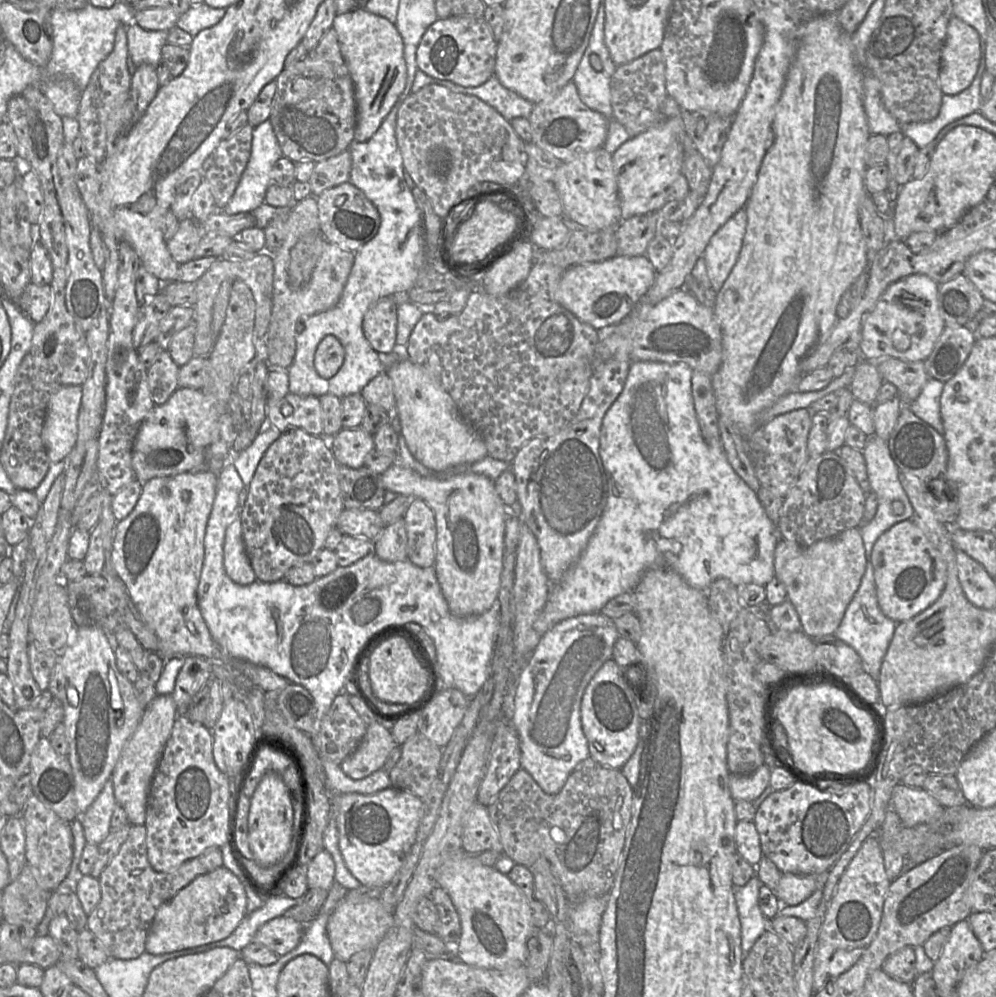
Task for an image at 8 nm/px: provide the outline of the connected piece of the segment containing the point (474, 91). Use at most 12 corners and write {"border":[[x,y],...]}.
{"border":[[495,75],[477,87],[441,83],[478,97],[509,122],[535,106],[505,88]]}

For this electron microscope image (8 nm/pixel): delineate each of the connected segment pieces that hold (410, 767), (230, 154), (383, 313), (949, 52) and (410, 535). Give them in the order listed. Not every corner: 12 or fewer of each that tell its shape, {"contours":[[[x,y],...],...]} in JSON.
{"contours":[[[419,732],[401,745],[391,786],[424,797],[442,749]],[[246,123],[222,139],[203,172],[218,210],[228,204],[250,158]],[[384,297],[362,329],[379,355],[396,346],[397,305]],[[952,16],[940,88],[956,95],[980,62],[978,32]],[[414,498],[404,513],[407,560],[435,564],[436,520]]]}

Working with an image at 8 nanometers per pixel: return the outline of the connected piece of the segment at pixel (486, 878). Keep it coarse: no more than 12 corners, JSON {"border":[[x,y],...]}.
{"border":[[461,851],[437,871],[456,959],[526,965],[540,931],[507,874]]}

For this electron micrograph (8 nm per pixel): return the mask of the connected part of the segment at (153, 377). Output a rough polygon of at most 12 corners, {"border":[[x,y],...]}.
{"border":[[161,350],[147,370],[155,405],[178,388],[180,367]]}

